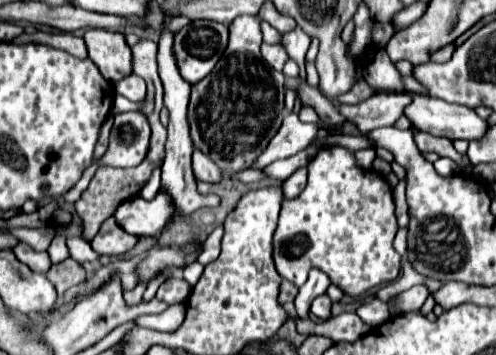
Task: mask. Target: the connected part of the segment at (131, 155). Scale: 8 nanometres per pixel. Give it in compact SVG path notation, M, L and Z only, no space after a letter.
M142 112L116 114L110 134L110 146L100 164L122 168L138 166L148 152L148 140L150 124Z

